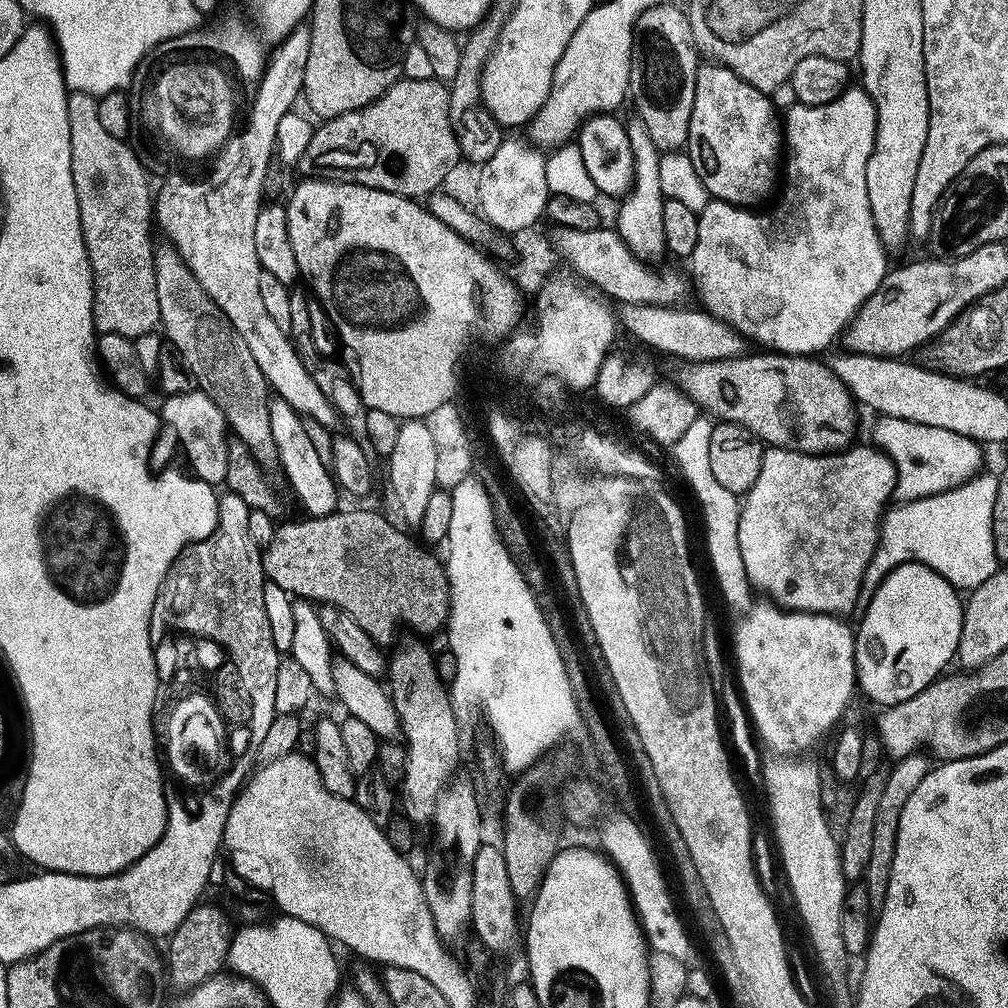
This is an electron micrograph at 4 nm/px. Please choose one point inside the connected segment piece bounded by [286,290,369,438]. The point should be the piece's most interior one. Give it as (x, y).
(336, 382)

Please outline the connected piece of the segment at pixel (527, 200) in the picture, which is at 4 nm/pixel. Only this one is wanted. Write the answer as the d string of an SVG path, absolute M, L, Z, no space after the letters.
M505 138L498 150L479 169L480 181L476 184L476 196L480 199L478 212L484 219L505 234L537 227L548 207L550 193L546 186L546 156L539 147L523 144L520 140Z

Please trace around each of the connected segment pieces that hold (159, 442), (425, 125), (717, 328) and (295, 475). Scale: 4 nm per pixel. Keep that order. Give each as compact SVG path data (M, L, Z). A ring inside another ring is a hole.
M193 388L184 394L167 396L163 402L163 406L160 406L162 421L160 435L152 444L151 458L143 466L143 473L153 474L154 470L166 468L179 442L184 446L184 454L190 466L189 471L197 480L204 481L212 487L223 485L228 461L228 427L220 408L199 388ZM204 460L218 460L218 468L208 468Z
M401 78L396 80L394 86L387 88L380 97L378 97L372 104L366 105L365 108L350 110L346 114L323 121L323 123L315 129L313 137L310 138L310 144L306 147L305 152L299 160L298 169L300 169L301 172L299 175L304 178L335 180L341 184L361 184L367 188L377 188L383 192L398 194L399 196L407 196L409 198L428 198L441 187L442 184L440 183L442 183L443 180L455 170L456 163L461 163L461 160L462 157L460 154L460 147L458 146L458 138L454 138L454 130L450 126L447 87L435 78L430 80L406 80Z
M626 303L619 307L618 320L640 342L648 347L678 356L681 361L718 361L745 355L747 337L706 310L688 310L685 306Z
M273 397L268 404L269 428L274 438L278 454L278 468L284 471L288 484L292 487L294 495L300 499L300 504L305 508L309 517L329 516L337 511L336 492L338 485L330 471L329 465L322 463L318 458L313 444L309 441L300 414L280 397Z

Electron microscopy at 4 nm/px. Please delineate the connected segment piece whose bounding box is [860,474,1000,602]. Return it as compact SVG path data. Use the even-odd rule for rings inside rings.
M977 474L972 479L960 484L957 488L948 489L944 493L924 497L908 503L897 503L889 507L880 522L880 540L876 543L876 553L870 558L870 566L866 566L866 574L862 578L860 599L867 602L875 594L878 585L892 573L895 568L910 562L918 562L930 566L946 582L950 582L957 590L971 590L982 586L984 582L998 571L996 543L992 532L992 515L994 514L994 498L998 494L999 479L995 475Z

